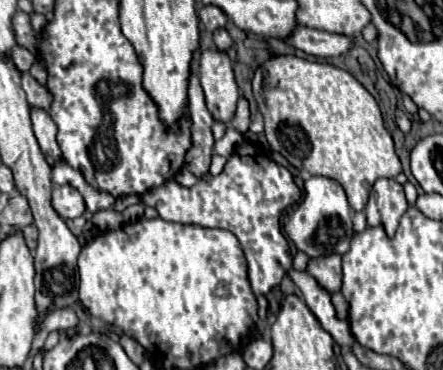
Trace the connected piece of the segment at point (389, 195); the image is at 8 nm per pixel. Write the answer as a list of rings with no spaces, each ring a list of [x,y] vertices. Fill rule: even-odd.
[[[381,178],[375,182],[369,202],[365,206],[365,216],[367,216],[367,226],[383,226],[387,234],[395,234],[399,226],[399,218],[403,212],[409,208],[403,186],[397,184],[397,180],[387,180]]]

